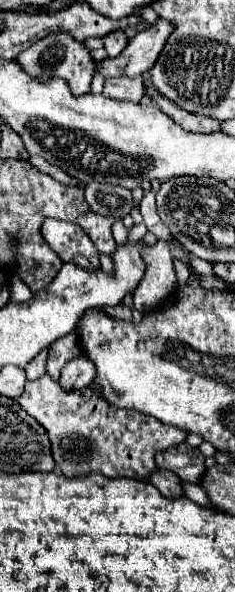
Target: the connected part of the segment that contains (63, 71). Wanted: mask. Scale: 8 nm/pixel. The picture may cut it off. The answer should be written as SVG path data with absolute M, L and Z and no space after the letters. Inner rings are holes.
M52 34L46 36L44 40L38 40L28 50L20 52L16 60L22 66L22 70L28 72L32 78L40 78L40 80L64 78L74 96L82 96L90 92L90 82L94 76L94 60L90 58L90 52L84 48L84 44L68 38L66 34Z

